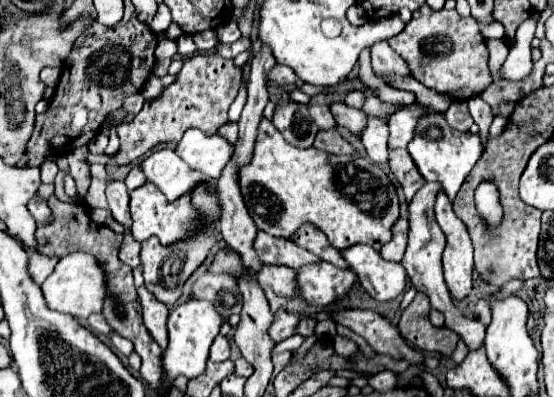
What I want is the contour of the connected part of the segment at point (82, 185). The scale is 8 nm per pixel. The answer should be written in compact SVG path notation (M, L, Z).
M77 147L77 149L73 149L67 155L67 159L69 159L69 173L75 179L75 183L77 183L77 195L81 195L81 197L87 195L89 181L91 181L89 167L85 163L85 155L87 155L87 147Z

